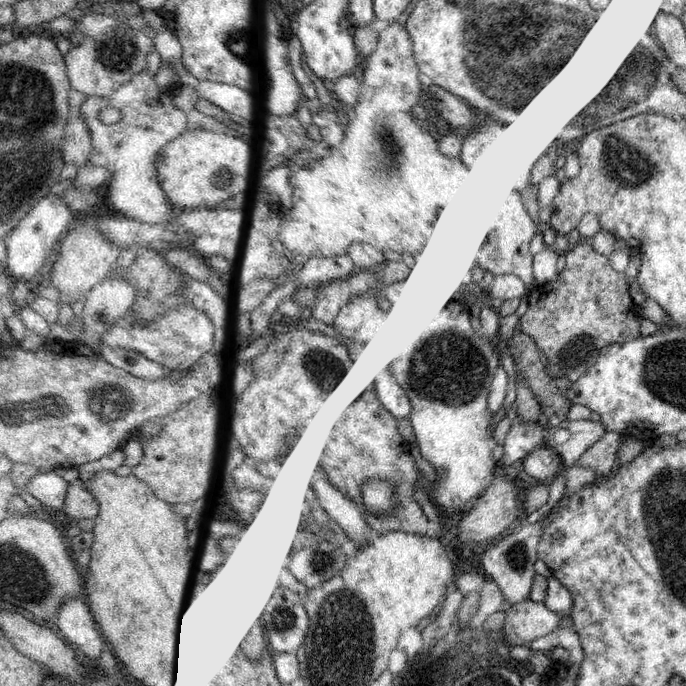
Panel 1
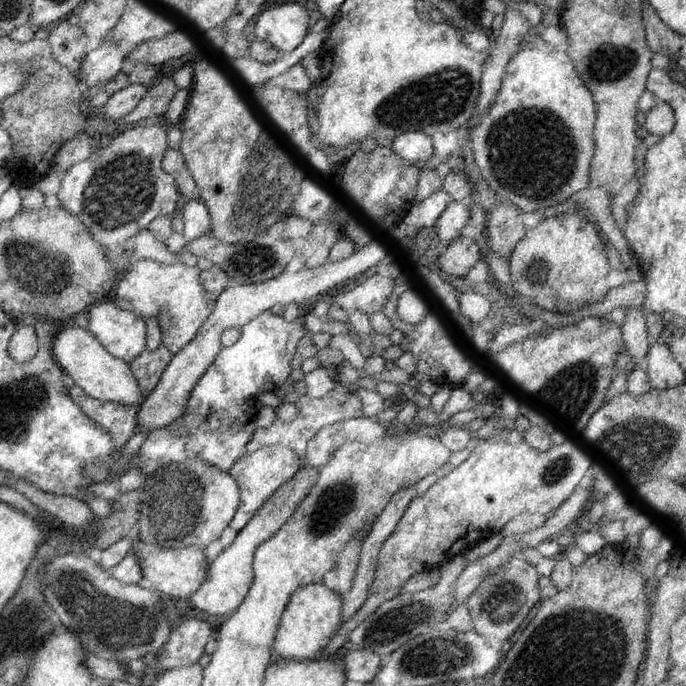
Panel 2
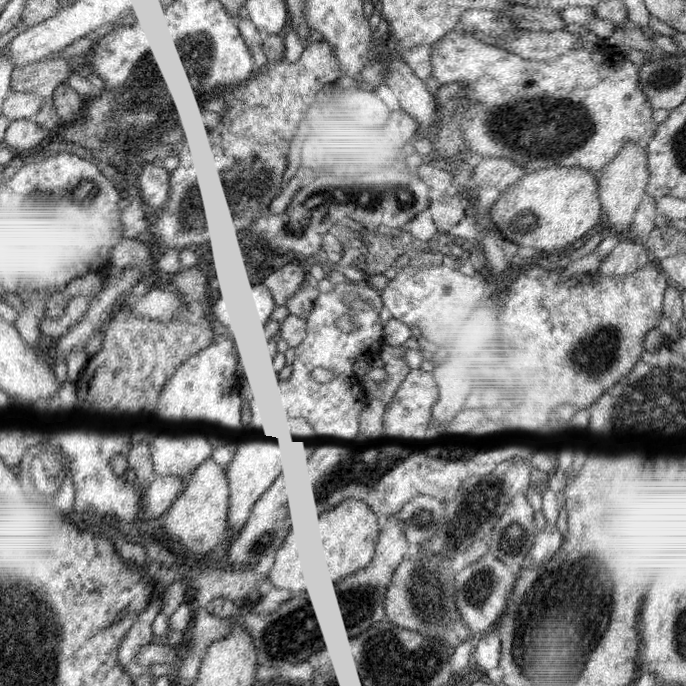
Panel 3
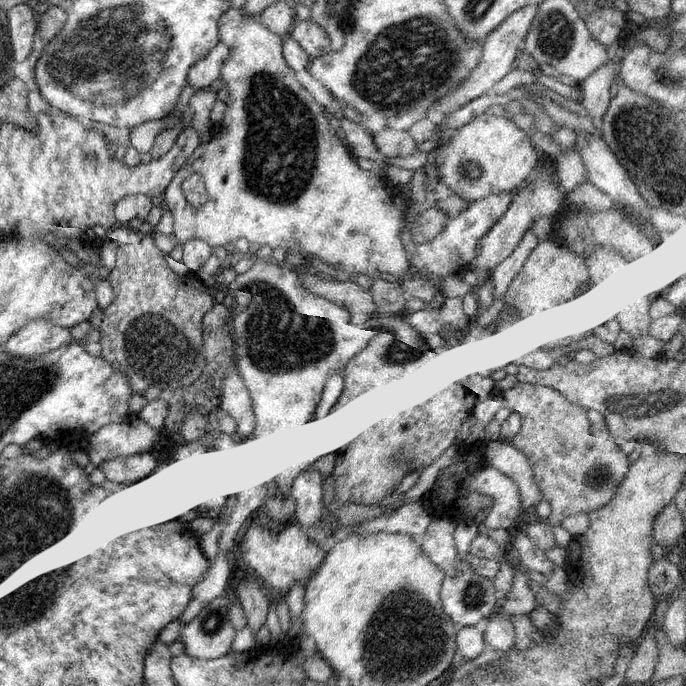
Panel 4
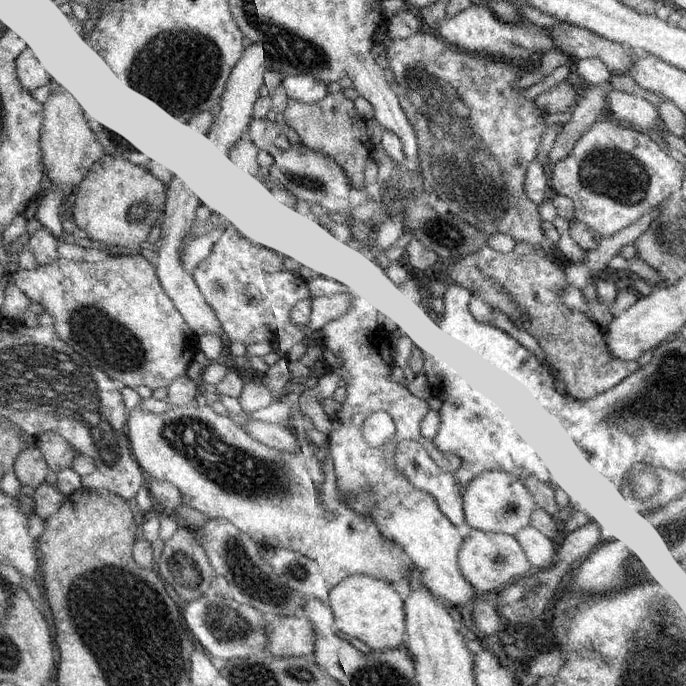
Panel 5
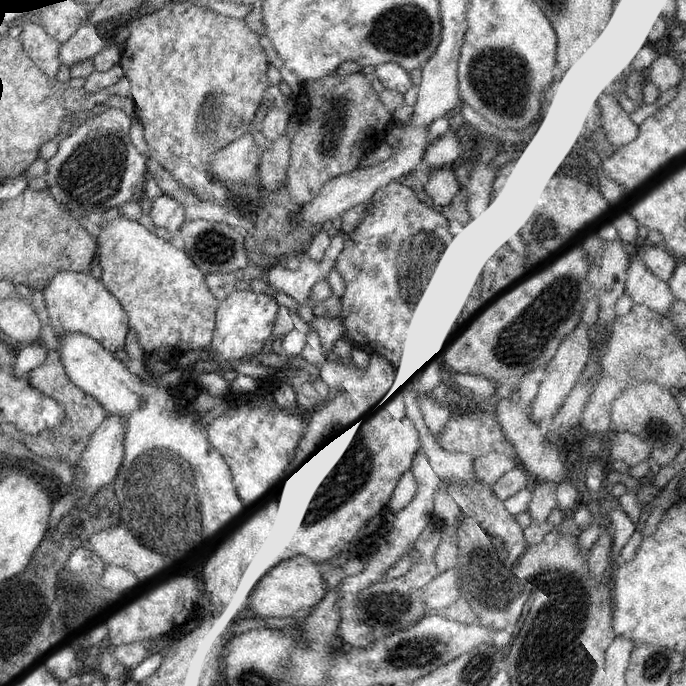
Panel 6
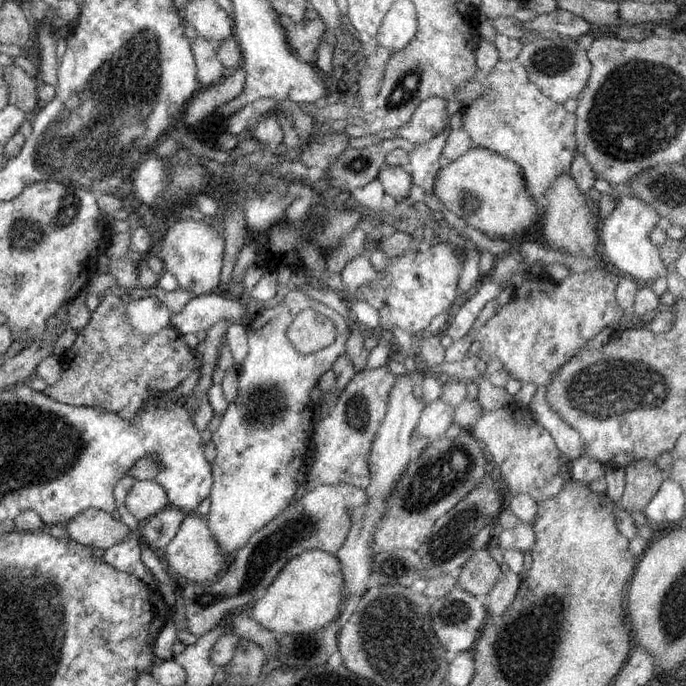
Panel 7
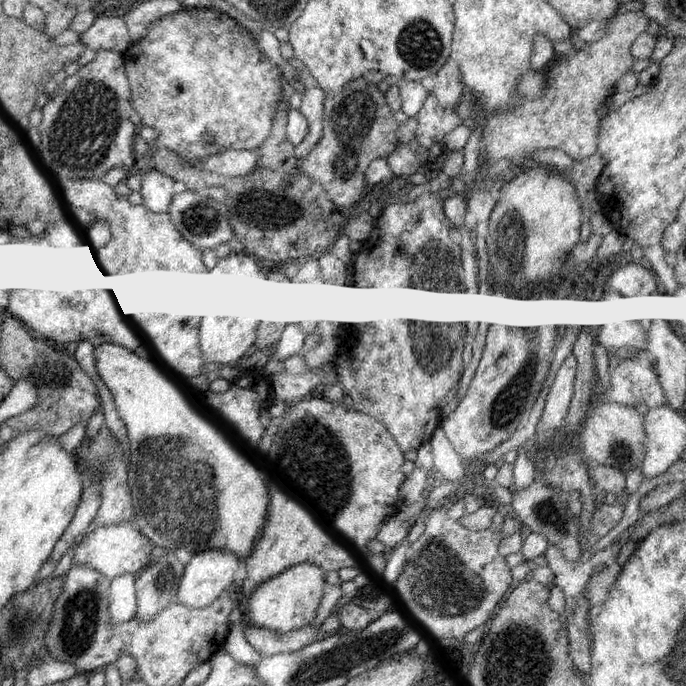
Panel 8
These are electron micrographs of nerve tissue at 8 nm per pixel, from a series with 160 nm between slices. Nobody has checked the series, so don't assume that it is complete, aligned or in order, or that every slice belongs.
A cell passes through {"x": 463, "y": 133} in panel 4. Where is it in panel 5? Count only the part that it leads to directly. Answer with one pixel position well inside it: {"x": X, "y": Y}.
{"x": 116, "y": 205}

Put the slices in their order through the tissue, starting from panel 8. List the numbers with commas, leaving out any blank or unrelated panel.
8, 6, 2, 5, 3, 7, 1, 4

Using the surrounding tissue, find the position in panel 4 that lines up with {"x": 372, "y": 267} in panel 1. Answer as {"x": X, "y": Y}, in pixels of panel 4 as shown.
{"x": 301, "y": 256}

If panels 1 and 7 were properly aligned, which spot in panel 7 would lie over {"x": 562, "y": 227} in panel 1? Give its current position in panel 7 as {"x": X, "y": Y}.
{"x": 135, "y": 272}

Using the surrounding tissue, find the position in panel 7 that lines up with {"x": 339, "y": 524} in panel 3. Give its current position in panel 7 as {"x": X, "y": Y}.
{"x": 290, "y": 580}

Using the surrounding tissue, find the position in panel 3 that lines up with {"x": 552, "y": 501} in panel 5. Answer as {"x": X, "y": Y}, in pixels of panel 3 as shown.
{"x": 113, "y": 454}

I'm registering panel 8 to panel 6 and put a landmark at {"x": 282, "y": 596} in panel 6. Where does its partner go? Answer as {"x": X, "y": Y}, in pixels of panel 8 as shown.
{"x": 299, "y": 605}

